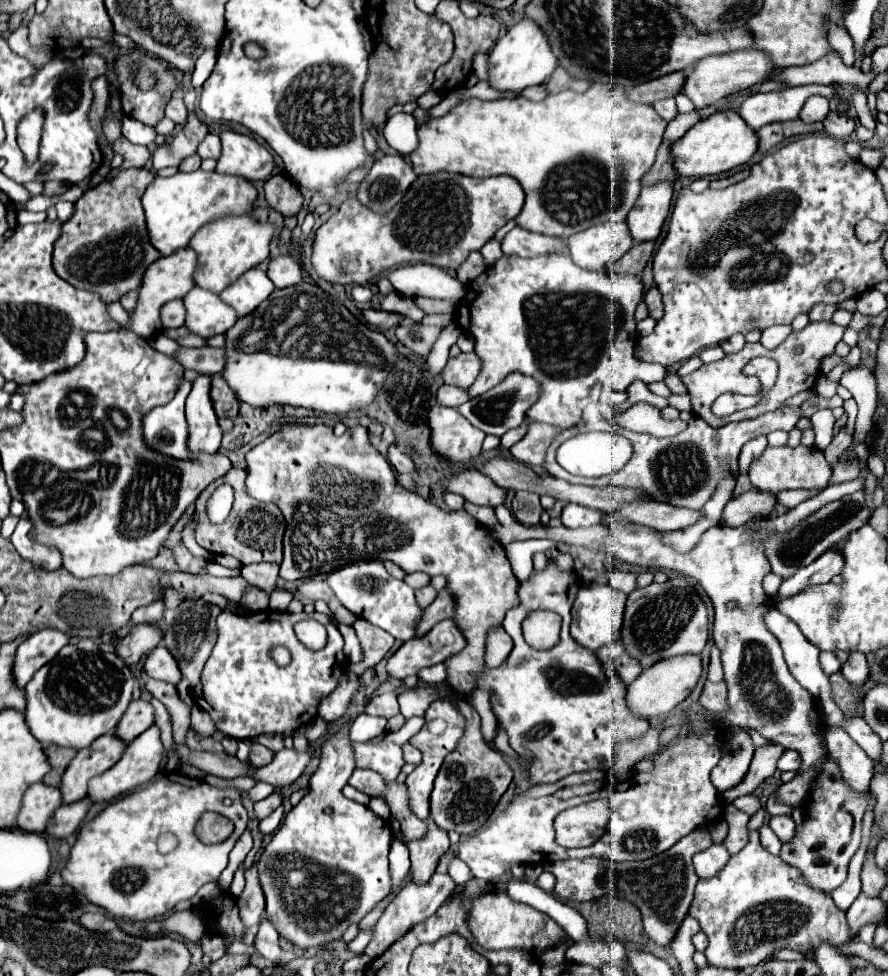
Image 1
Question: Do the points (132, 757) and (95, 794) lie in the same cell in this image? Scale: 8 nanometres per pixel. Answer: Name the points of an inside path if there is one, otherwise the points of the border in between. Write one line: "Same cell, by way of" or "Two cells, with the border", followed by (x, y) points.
Same cell, by way of (122, 785)

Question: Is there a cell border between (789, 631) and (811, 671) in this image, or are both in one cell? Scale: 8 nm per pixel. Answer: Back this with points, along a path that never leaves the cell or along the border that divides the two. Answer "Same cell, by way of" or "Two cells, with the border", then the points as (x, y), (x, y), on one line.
Same cell, by way of (798, 651)

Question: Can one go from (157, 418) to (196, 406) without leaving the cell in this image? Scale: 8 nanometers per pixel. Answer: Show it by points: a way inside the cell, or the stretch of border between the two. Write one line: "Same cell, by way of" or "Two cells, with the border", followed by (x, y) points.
Two cells, with the border (188, 459), (188, 450), (186, 447), (188, 426), (185, 418), (185, 404), (187, 396), (191, 393), (192, 384)

